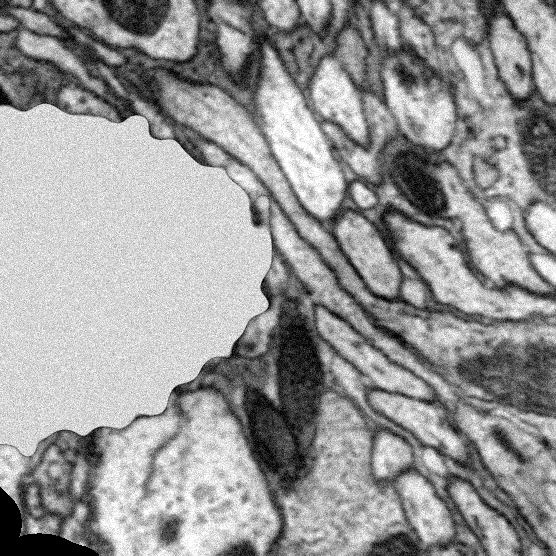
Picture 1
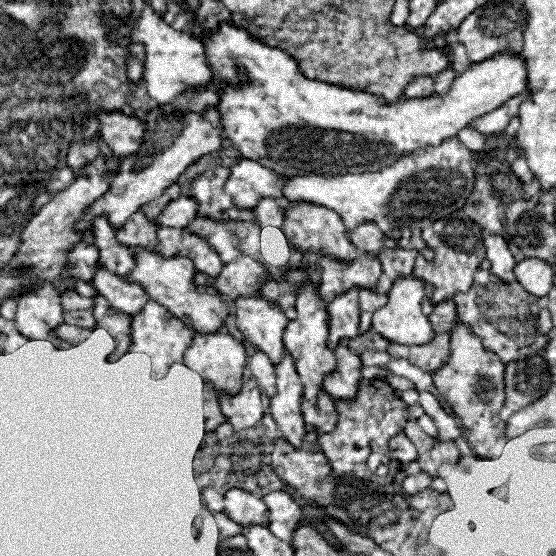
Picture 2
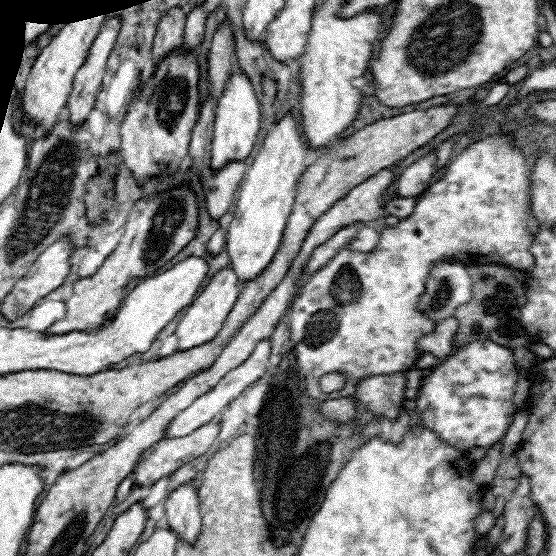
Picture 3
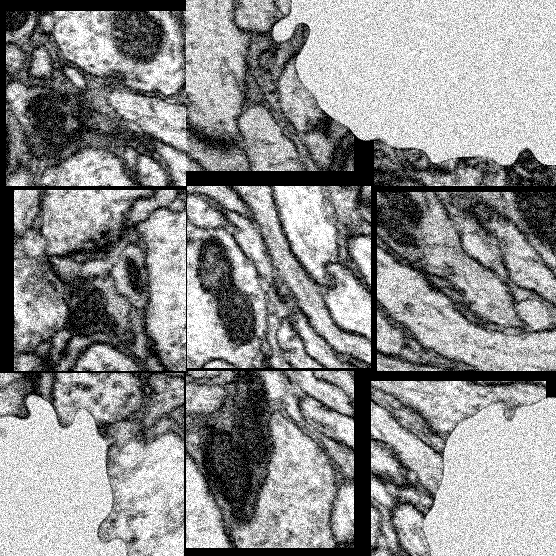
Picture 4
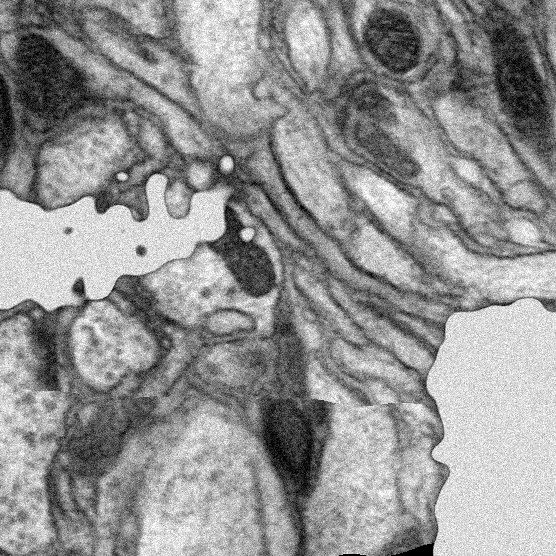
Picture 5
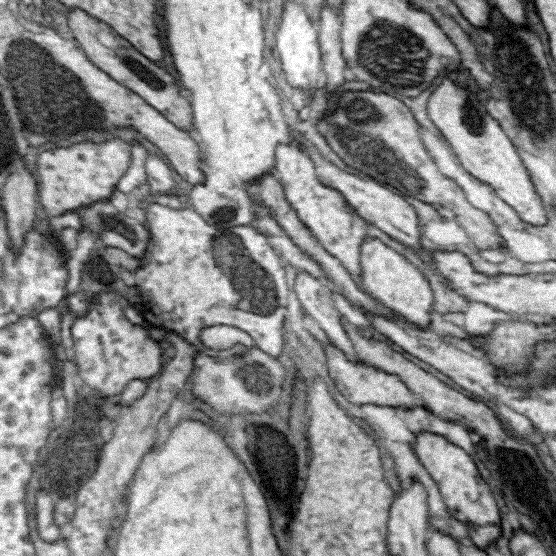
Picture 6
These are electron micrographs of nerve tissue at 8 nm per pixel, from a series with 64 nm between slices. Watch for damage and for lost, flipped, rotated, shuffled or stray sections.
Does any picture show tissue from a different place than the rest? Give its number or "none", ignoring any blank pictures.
2

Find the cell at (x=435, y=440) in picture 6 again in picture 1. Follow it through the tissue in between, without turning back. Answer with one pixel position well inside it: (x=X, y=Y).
(x=499, y=539)

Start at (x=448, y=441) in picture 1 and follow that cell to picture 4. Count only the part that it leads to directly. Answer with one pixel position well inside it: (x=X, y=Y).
(x=375, y=457)

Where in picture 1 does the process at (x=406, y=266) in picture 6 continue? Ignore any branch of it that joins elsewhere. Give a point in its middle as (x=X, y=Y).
(x=373, y=259)

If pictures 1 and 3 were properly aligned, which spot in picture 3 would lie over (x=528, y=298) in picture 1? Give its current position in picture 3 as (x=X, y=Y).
(x=58, y=349)

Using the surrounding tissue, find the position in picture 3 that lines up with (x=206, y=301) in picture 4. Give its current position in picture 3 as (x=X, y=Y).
(x=355, y=311)

